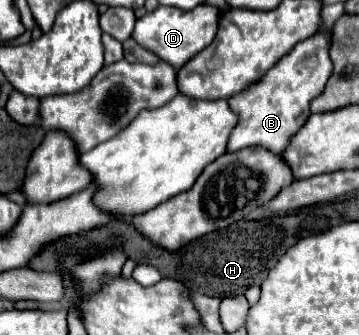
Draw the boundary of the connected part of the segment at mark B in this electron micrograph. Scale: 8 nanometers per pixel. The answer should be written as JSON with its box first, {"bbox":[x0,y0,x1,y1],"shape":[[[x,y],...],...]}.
{"bbox":[227,30,333,152],"shape":[[[321,30],[311,38],[303,40],[297,48],[293,48],[287,56],[283,56],[257,84],[251,84],[239,96],[231,96],[229,106],[239,116],[239,124],[229,138],[227,150],[241,150],[253,144],[263,144],[271,148],[271,152],[283,152],[291,138],[299,132],[299,128],[309,118],[309,104],[317,98],[327,80],[333,74],[333,62],[329,58],[331,30]]]}

